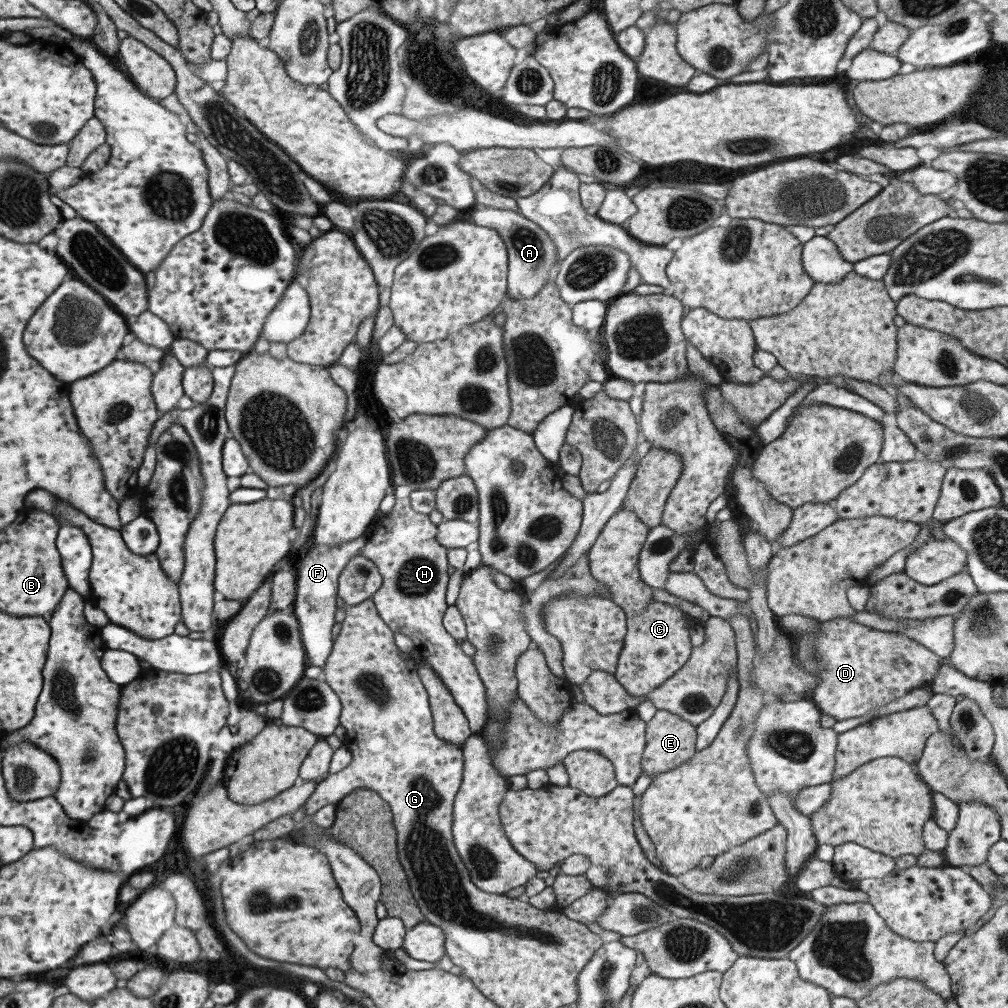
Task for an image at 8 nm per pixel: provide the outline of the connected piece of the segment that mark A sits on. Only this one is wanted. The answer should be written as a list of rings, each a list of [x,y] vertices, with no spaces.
[[[475,204],[469,208],[469,222],[495,230],[507,252],[506,296],[513,301],[525,301],[537,294],[546,282],[553,279],[549,271],[557,263],[555,246],[549,236],[528,218],[513,210],[499,210]]]

